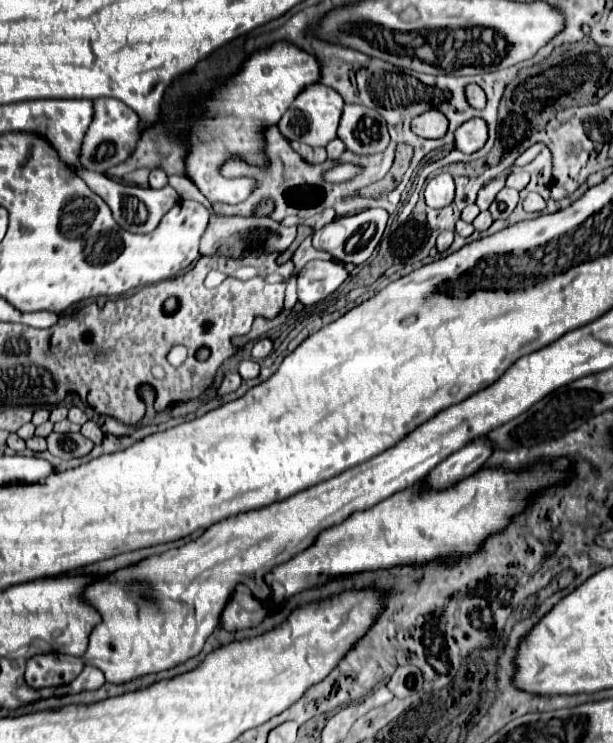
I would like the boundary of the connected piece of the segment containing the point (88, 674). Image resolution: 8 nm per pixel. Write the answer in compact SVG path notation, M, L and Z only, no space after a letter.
M84 666L82 674L70 684L72 694L80 694L84 690L98 690L104 686L104 674L96 666Z

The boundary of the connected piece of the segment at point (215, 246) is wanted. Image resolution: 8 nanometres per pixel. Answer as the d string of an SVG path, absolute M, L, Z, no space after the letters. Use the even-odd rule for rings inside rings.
M212 216L210 218L210 226L200 242L200 252L206 256L206 254L224 254L224 256L238 256L244 246L246 246L246 240L252 238L252 236L260 236L258 240L268 248L268 250L286 250L292 240L296 238L296 228L286 228L286 226L280 226L276 220L272 218L222 218L222 216ZM278 234L278 238L276 238ZM266 236L266 238L262 238Z

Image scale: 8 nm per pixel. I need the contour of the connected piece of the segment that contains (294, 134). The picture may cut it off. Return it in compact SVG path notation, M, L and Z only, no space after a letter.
M322 82L308 86L304 90L304 94L300 94L292 102L288 112L282 116L282 120L278 122L278 130L288 140L298 140L298 142L308 144L312 148L324 148L332 138L336 138L336 128L338 128L340 114L342 114L342 104L344 104L342 96L336 90L326 88Z

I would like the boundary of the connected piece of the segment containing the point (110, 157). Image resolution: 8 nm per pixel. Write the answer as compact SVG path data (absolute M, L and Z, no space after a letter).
M100 98L100 100L94 100L94 120L84 136L84 142L82 142L82 150L80 150L80 166L84 170L90 170L90 172L100 172L104 174L108 168L124 162L136 142L140 140L140 132L138 132L138 114L128 108L124 102L116 100L116 98Z

